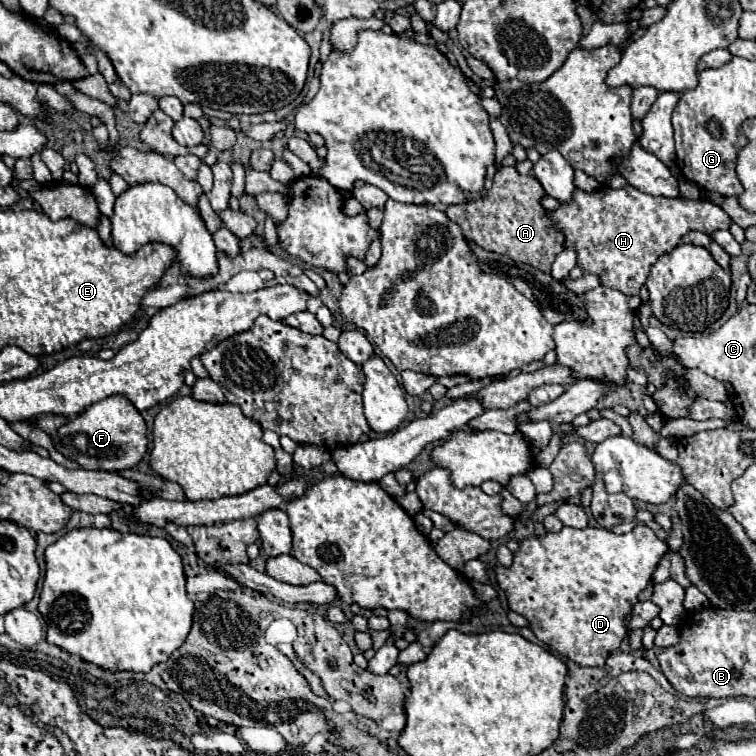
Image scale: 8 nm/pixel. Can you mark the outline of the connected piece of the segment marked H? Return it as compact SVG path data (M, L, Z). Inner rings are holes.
M626 185L622 189L612 189L612 187L600 187L592 193L574 189L572 201L560 203L556 211L550 211L552 217L552 227L560 229L564 233L564 247L572 247L578 257L578 267L582 269L584 275L598 275L600 285L616 289L628 297L638 295L642 285L648 279L650 267L656 263L656 259L664 253L670 253L680 239L690 233L690 231L702 231L706 235L712 235L714 231L720 229L730 229L730 215L710 203L708 199L666 199L666 197L652 197L648 193L640 193L636 187Z

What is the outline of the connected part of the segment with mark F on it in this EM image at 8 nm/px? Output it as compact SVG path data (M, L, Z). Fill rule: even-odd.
M106 397L88 407L80 417L64 423L52 437L52 445L64 457L80 463L82 469L120 471L140 463L146 453L146 423L126 397Z

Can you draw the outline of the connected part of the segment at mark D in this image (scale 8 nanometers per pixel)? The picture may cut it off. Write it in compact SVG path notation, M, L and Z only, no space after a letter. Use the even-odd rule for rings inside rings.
M638 523L630 533L624 535L614 535L612 531L602 527L564 527L560 533L546 533L544 537L524 539L520 543L520 551L514 555L512 567L498 567L496 579L500 583L500 589L506 593L510 609L530 621L534 635L542 643L568 657L576 665L602 667L608 653L620 647L622 639L628 635L628 629L646 627L654 617L658 617L660 609L652 601L638 603L636 597L650 583L652 573L666 551L668 545L660 541L644 523Z

